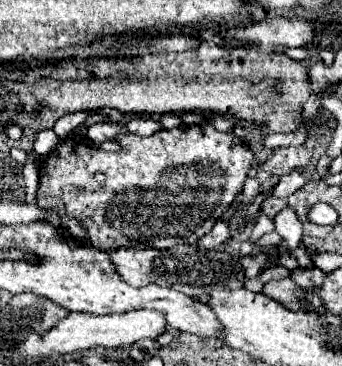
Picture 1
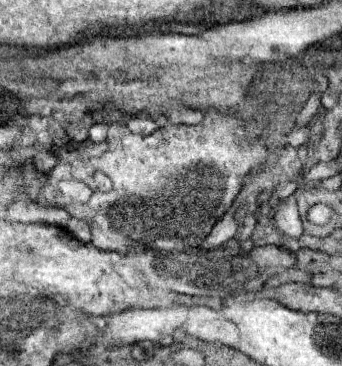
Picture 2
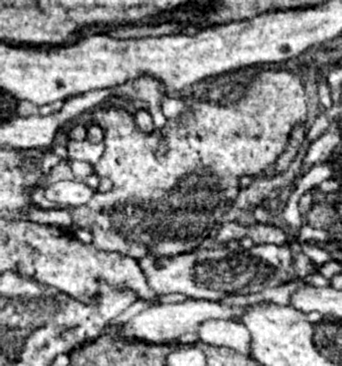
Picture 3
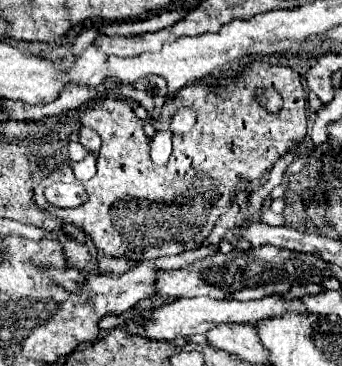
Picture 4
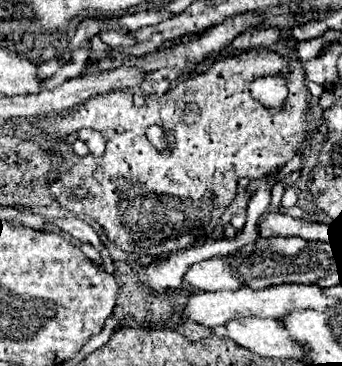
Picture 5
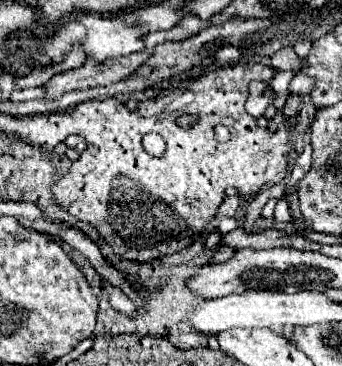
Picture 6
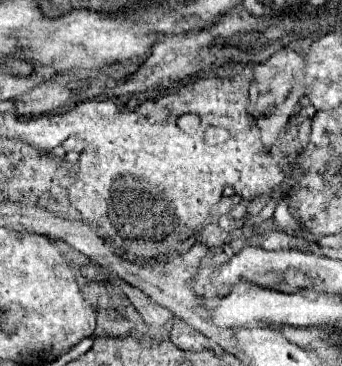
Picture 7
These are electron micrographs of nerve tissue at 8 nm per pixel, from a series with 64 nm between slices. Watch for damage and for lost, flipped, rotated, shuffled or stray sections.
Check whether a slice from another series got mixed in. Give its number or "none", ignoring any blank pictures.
none

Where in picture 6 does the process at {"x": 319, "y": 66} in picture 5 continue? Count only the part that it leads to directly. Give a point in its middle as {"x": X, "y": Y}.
{"x": 300, "y": 86}

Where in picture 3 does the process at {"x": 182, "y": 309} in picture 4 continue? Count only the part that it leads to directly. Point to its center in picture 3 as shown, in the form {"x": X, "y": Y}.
{"x": 164, "y": 323}

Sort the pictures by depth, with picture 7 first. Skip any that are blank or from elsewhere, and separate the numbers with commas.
7, 6, 5, 4, 3, 2, 1

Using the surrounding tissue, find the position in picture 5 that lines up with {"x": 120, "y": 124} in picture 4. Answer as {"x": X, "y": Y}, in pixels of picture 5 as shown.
{"x": 126, "y": 119}

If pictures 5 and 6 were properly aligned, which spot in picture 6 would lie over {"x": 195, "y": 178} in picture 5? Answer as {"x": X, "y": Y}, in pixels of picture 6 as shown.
{"x": 187, "y": 185}

